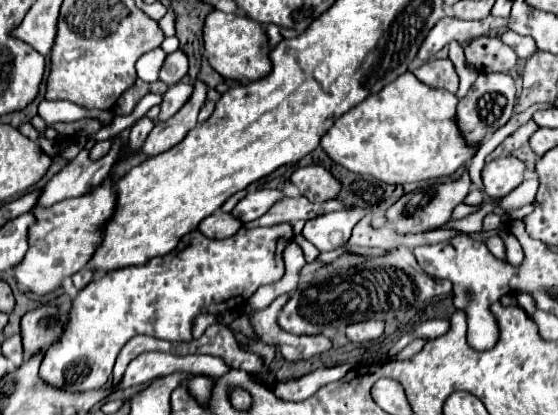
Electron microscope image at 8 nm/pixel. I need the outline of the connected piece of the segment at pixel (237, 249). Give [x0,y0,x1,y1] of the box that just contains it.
[42,223,294,391]

